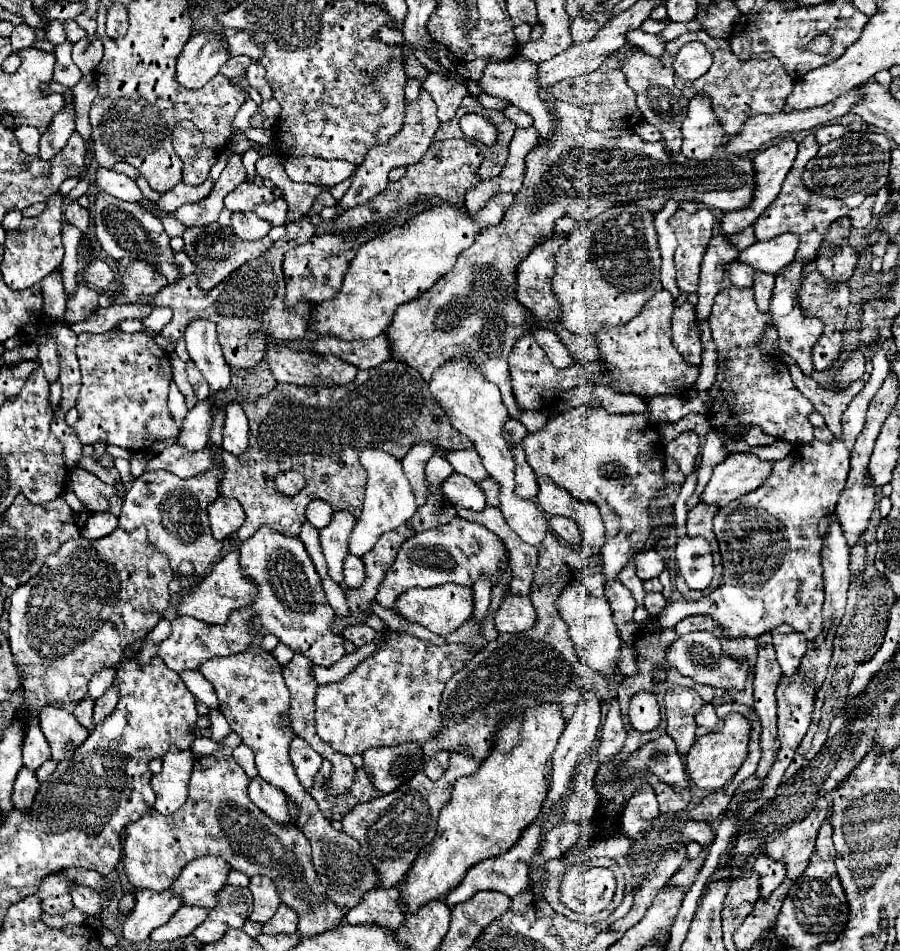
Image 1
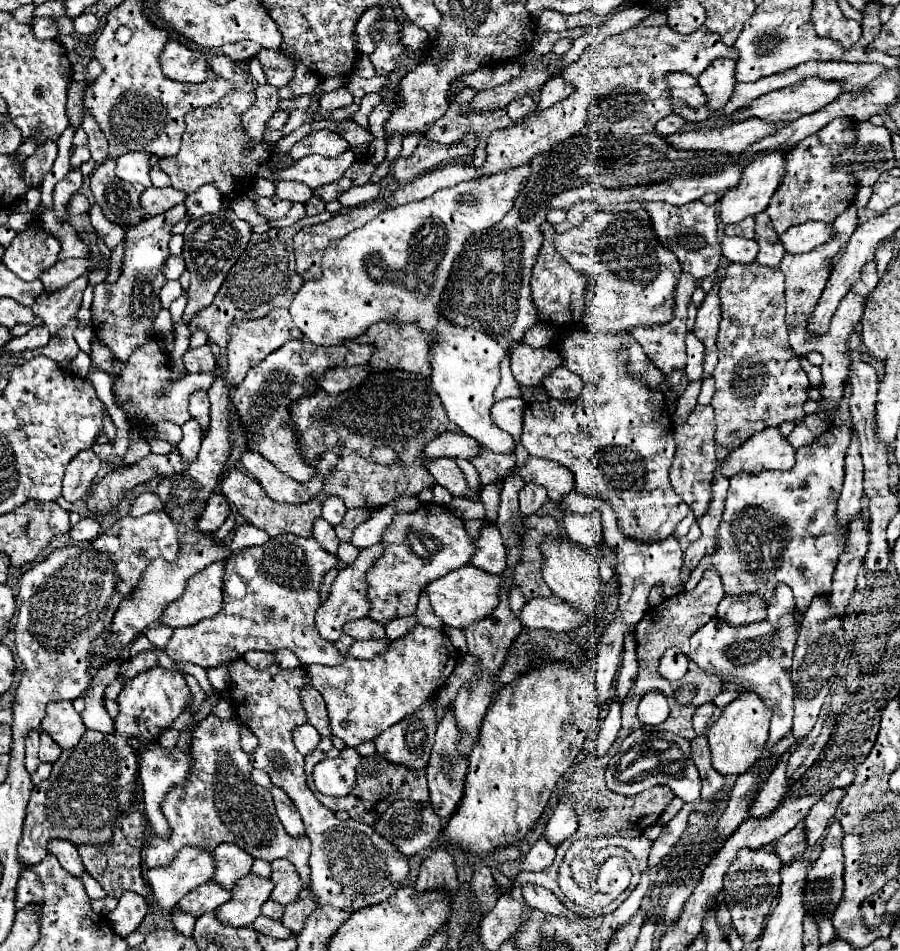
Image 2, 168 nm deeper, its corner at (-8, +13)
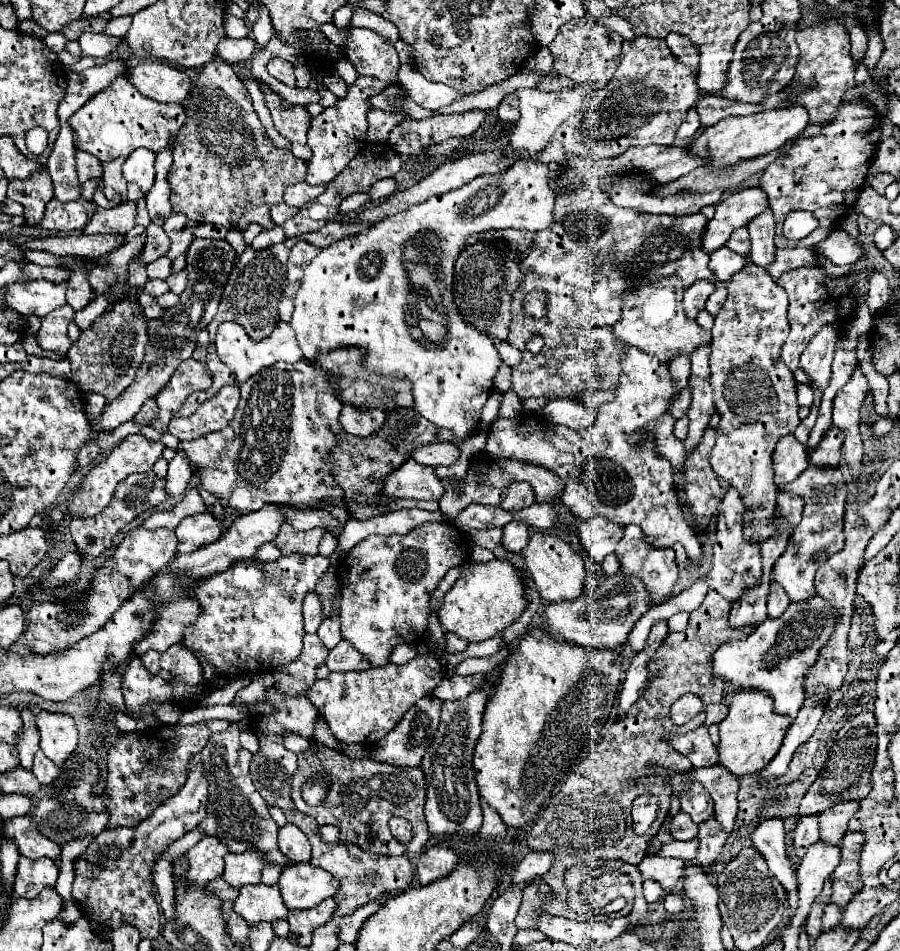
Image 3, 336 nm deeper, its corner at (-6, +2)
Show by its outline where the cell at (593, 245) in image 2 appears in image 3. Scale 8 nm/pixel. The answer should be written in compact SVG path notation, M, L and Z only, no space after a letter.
M676 274L656 282L640 280L636 288L622 294L622 314L620 320L610 326L612 334L630 346L642 348L642 352L658 356L662 362L670 362L678 354L694 352L698 344L710 342L710 332L702 330L694 320L686 318L682 310L682 294L684 286Z

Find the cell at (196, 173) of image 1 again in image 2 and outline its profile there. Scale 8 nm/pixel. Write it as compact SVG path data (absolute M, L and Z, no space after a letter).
M222 53L212 55L208 59L208 63L210 63L208 69L216 77L230 81L232 85L236 85L236 89L232 93L224 95L220 99L220 103L216 103L216 105L192 109L185 116L186 130L182 135L180 151L174 157L152 159L152 165L154 163L160 165L166 171L166 175L172 179L174 189L184 191L186 195L194 193L198 187L202 187L206 183L214 183L224 199L232 199L232 197L236 197L236 191L238 191L238 195L244 195L258 177L272 181L274 173L278 173L282 169L280 161L282 159L292 161L292 157L290 157L290 153L280 153L274 143L268 143L268 141L250 143L248 141L246 129L242 129L242 113L246 109L250 109L252 103L256 101L250 75L246 71L242 71L234 61L224 57Z

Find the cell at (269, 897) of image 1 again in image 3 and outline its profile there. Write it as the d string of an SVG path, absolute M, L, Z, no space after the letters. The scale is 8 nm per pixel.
M290 864L278 880L282 900L288 910L304 910L318 906L324 898L338 892L338 880L322 868L310 864Z

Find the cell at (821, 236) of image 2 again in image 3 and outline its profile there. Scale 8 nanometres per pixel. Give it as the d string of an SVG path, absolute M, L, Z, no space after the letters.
M834 230L820 244L812 246L812 250L822 254L824 258L828 258L832 264L838 264L838 266L854 264L862 254L860 242L854 240L852 236L848 236L844 230Z

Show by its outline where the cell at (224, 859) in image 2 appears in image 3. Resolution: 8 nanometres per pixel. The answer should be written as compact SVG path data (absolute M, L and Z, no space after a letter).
M256 852L226 854L224 862L226 862L226 866L224 866L222 878L230 886L240 888L244 884L258 884L260 882L260 872L262 872L264 864Z

